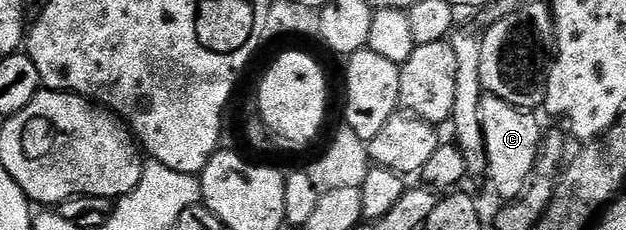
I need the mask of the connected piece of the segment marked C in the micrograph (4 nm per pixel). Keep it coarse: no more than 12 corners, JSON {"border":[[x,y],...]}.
{"border":[[485,94],[480,103],[487,179],[511,202],[540,156],[531,111]]}

